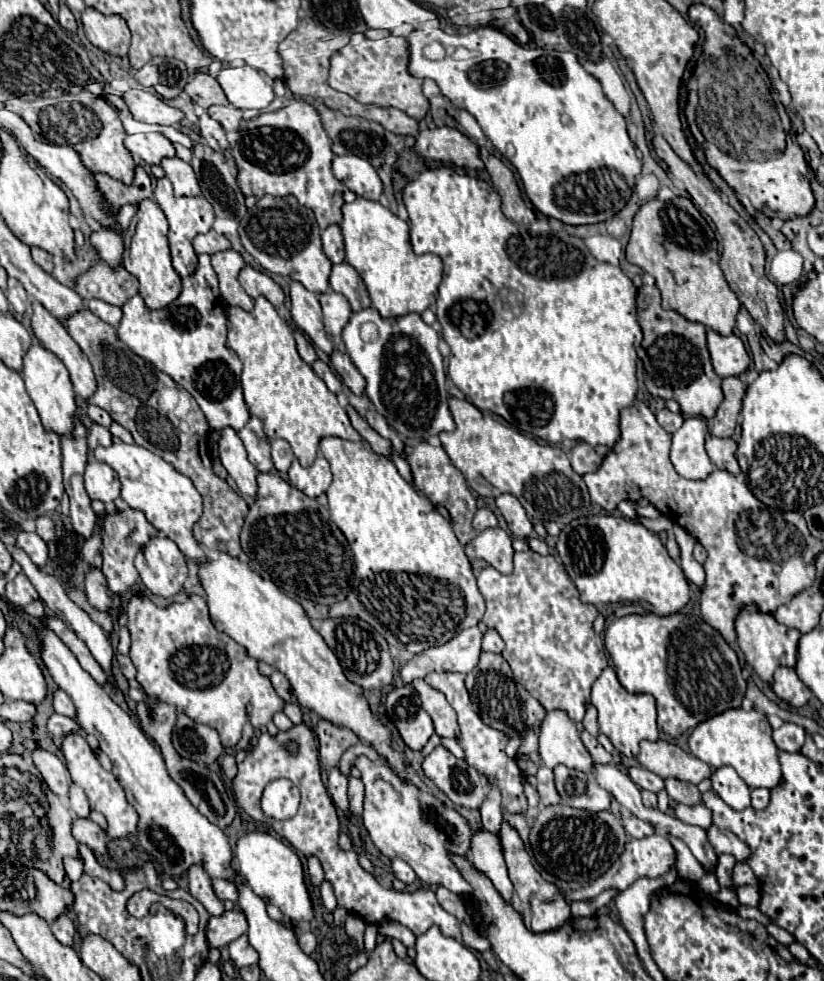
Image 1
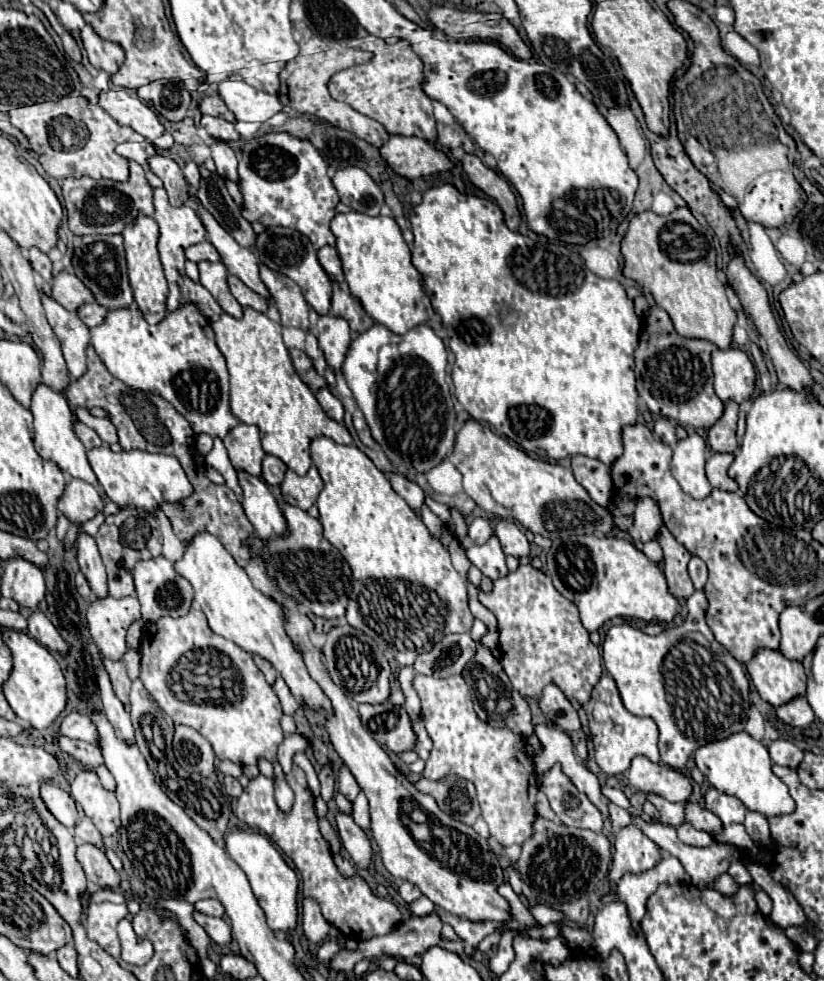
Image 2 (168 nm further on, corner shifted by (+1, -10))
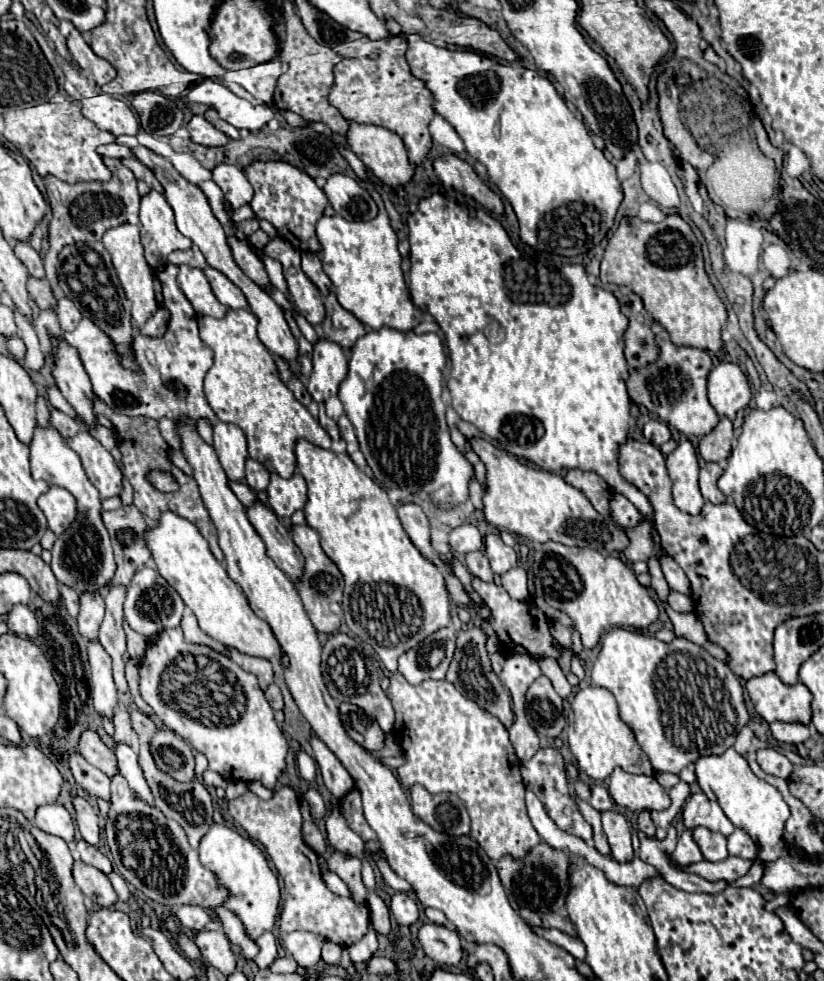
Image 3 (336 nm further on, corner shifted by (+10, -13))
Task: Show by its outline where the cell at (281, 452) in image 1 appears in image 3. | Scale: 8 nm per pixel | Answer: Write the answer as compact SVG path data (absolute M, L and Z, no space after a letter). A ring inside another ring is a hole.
M248 458L246 460L246 484L254 492L264 492L268 488L268 480L270 480L270 472L266 470L266 466L260 464L258 460Z

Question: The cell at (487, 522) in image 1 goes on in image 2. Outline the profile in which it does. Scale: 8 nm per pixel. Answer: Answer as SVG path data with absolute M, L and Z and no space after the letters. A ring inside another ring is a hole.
M477 517L477 519L473 519L473 521L469 523L467 535L469 535L469 539L471 539L475 545L483 545L483 543L493 535L493 527L489 525L487 519Z

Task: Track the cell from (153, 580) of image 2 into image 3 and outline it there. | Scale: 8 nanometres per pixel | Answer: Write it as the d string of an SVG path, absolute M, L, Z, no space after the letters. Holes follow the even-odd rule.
M142 568L134 574L128 590L126 590L126 602L124 602L124 618L128 620L130 628L142 636L152 636L160 632L162 628L176 628L182 620L184 602L180 594L160 576L154 568Z

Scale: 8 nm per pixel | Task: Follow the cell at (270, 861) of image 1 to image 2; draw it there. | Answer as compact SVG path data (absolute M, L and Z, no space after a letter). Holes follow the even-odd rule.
M229 831L225 837L227 855L243 869L247 875L251 889L267 917L267 925L271 931L291 931L297 925L297 891L299 881L295 871L285 863L277 847L261 833L245 833L245 831Z

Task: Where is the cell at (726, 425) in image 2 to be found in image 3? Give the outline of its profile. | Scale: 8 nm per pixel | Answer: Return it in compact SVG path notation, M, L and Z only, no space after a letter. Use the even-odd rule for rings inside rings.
M720 416L718 426L700 440L698 450L706 462L720 462L730 454L730 448L732 448L732 422L726 416Z

